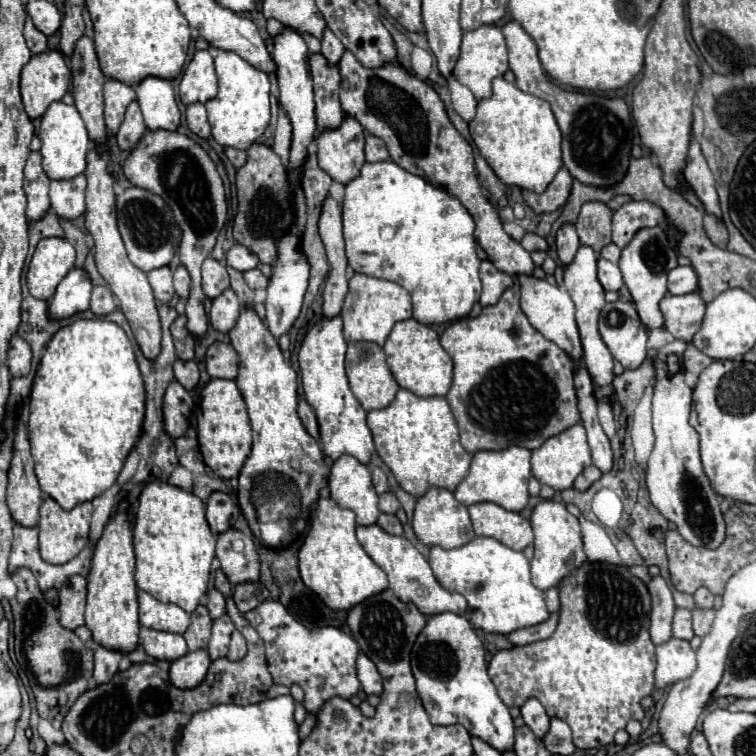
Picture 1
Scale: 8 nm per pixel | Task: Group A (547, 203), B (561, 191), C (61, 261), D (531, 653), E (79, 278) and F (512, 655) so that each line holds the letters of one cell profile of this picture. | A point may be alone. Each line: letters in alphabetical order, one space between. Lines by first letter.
A B
C
D F
E

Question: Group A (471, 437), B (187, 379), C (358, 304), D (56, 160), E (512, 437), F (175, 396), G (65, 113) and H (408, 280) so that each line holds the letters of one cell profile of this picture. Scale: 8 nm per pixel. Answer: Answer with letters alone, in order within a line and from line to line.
A E
B
C
D G
F
H

